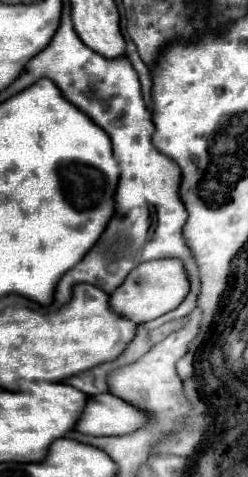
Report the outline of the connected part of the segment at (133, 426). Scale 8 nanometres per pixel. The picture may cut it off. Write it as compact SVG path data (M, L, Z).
M105 393L89 397L85 419L77 423L77 431L85 435L129 435L149 423L151 415L111 393Z

